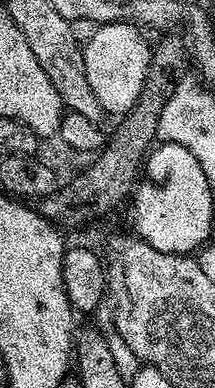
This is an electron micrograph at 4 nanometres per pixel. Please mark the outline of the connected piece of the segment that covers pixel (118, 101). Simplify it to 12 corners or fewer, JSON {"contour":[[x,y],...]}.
{"contour":[[129,22],[82,43],[88,84],[108,115],[137,104],[152,43]]}

